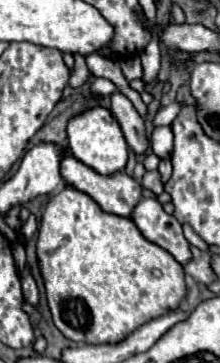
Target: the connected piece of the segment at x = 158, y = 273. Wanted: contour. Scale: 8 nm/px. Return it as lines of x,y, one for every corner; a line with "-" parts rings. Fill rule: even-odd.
69,186
51,196
43,210
37,256
45,278
53,322
63,336
73,342
117,344
133,334
141,324
177,310
187,294
183,266
167,250
149,242
129,218
103,212
93,198

